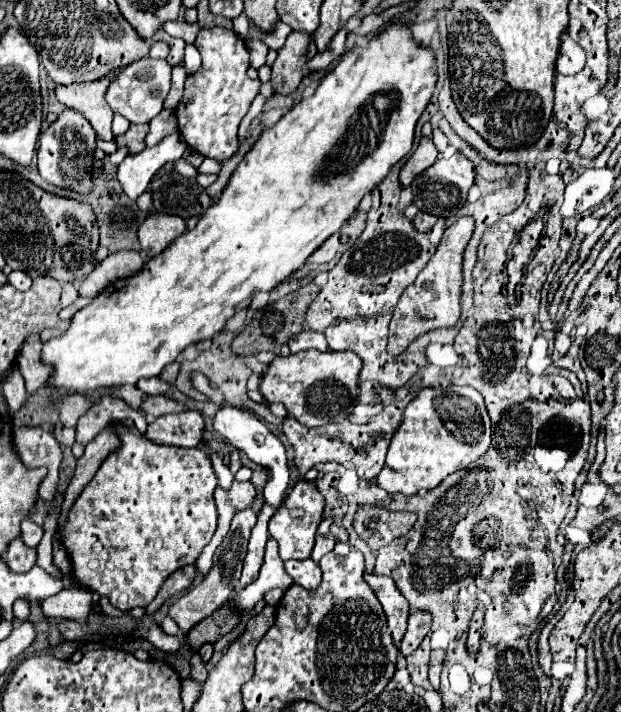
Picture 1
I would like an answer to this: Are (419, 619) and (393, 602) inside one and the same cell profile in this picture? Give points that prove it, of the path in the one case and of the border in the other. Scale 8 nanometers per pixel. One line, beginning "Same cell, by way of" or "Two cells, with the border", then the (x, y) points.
Two cells, with the border (399, 647), (399, 645), (402, 643), (404, 634), (407, 630), (407, 623), (410, 610)

